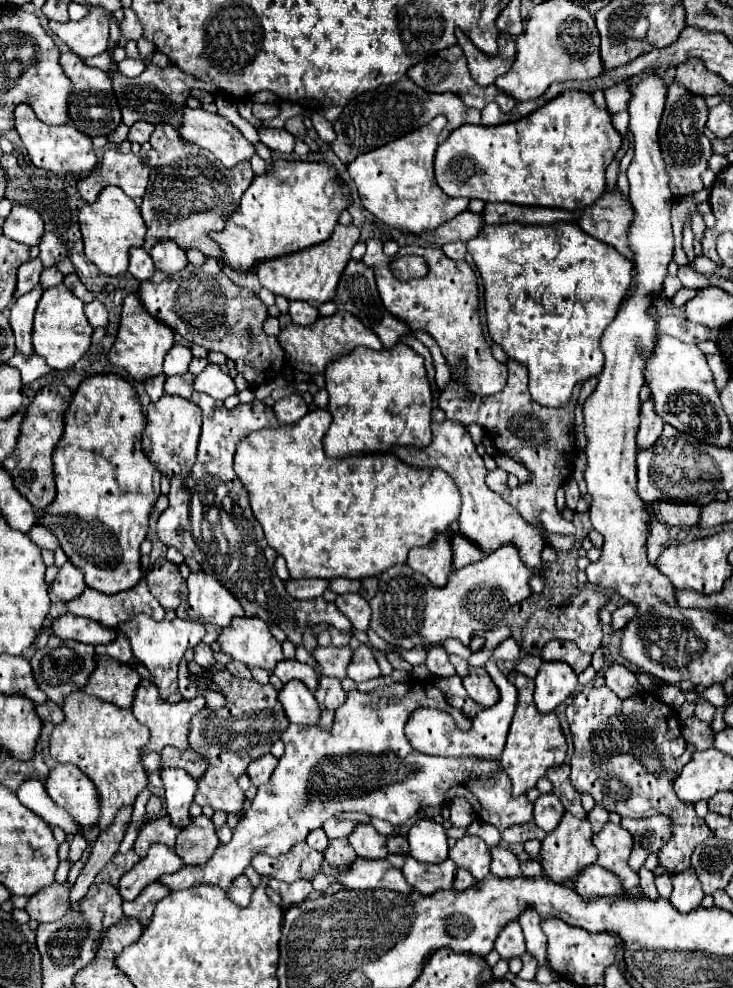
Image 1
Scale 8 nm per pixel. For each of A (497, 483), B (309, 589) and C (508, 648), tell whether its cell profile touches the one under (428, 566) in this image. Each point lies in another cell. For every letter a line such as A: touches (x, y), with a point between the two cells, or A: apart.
A: apart
B: apart
C: apart

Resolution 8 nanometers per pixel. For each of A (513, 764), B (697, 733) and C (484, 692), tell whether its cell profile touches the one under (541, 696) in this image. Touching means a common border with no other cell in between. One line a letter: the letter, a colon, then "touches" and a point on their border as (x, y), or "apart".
A: touches (535, 703)
B: apart
C: apart

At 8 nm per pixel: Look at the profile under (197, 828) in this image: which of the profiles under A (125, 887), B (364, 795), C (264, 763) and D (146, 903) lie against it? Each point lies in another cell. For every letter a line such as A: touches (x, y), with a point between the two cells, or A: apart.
A: touches (178, 855)
B: touches (203, 861)
C: apart
D: apart

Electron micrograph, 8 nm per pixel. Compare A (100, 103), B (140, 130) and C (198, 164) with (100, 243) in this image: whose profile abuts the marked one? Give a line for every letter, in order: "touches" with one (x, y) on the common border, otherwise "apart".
A: apart
B: apart
C: touches (145, 225)

